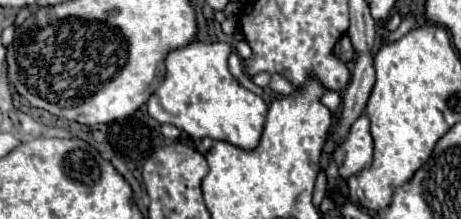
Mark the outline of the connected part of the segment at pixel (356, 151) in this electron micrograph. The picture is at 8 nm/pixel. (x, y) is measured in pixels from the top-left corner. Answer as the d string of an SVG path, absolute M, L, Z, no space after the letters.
M362 114L352 124L350 134L348 134L346 142L340 146L340 150L344 152L344 162L338 168L342 180L348 180L350 176L358 174L360 170L370 168L372 156L374 156L374 142L370 136L370 124L368 124L366 114Z

